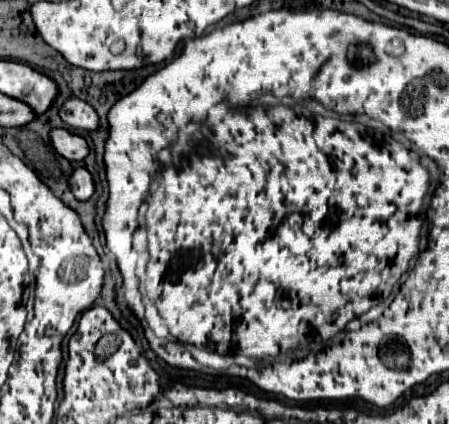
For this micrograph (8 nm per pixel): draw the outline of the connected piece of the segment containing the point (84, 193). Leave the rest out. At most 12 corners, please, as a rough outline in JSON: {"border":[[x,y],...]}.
{"border":[[76,168],[70,188],[78,200],[94,194],[94,180],[86,168]]}

